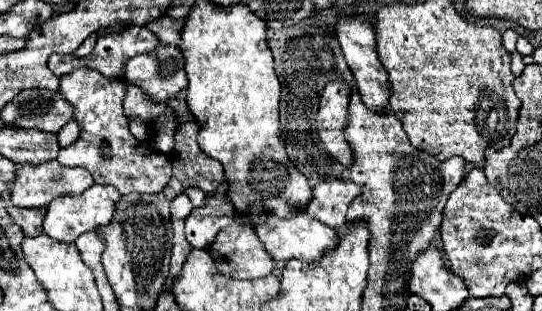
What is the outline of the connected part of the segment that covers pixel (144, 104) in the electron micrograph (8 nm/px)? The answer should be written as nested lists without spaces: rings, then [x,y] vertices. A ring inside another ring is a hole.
[[[126,85],[124,113],[126,117],[140,117],[142,121],[148,123],[154,117],[162,115],[162,103],[150,103],[150,99],[146,99],[146,93],[140,87]]]

